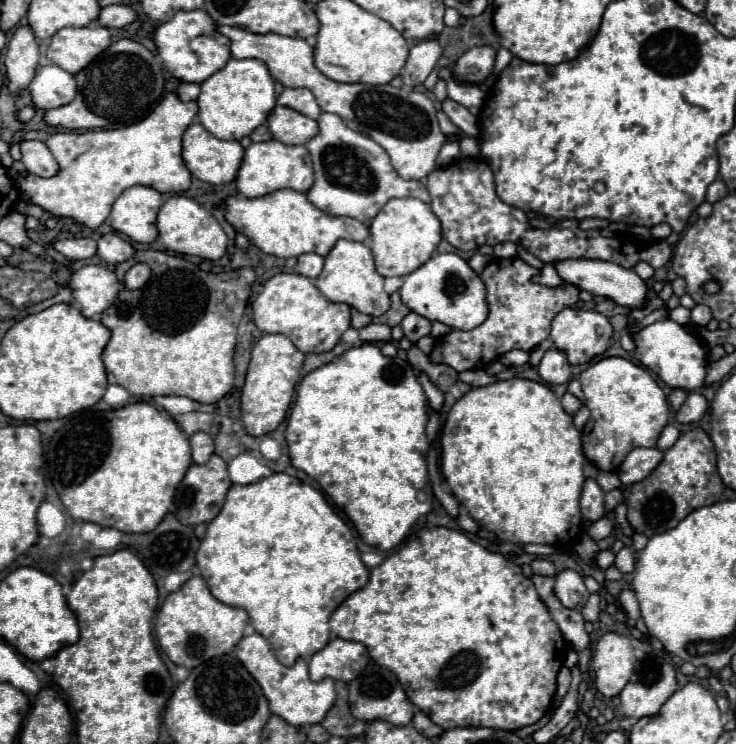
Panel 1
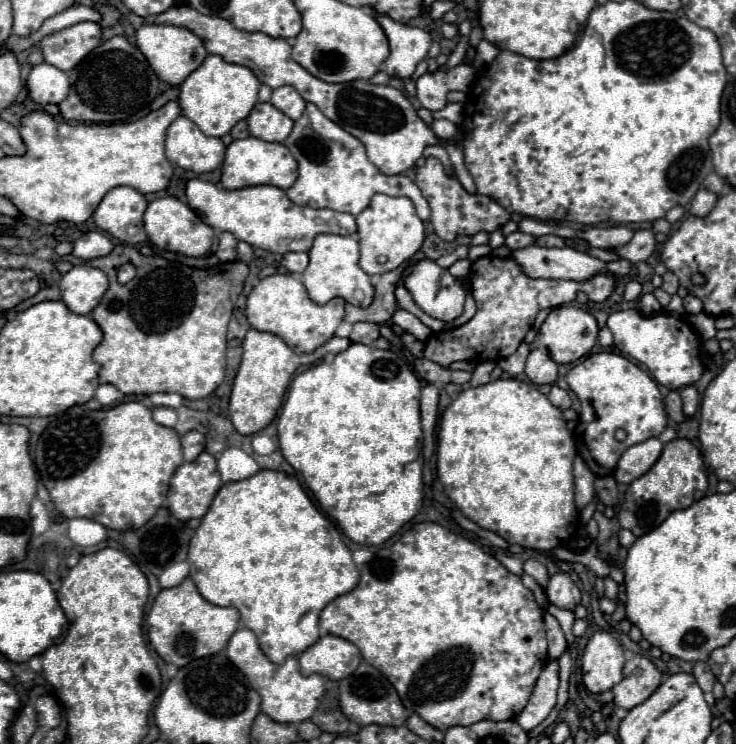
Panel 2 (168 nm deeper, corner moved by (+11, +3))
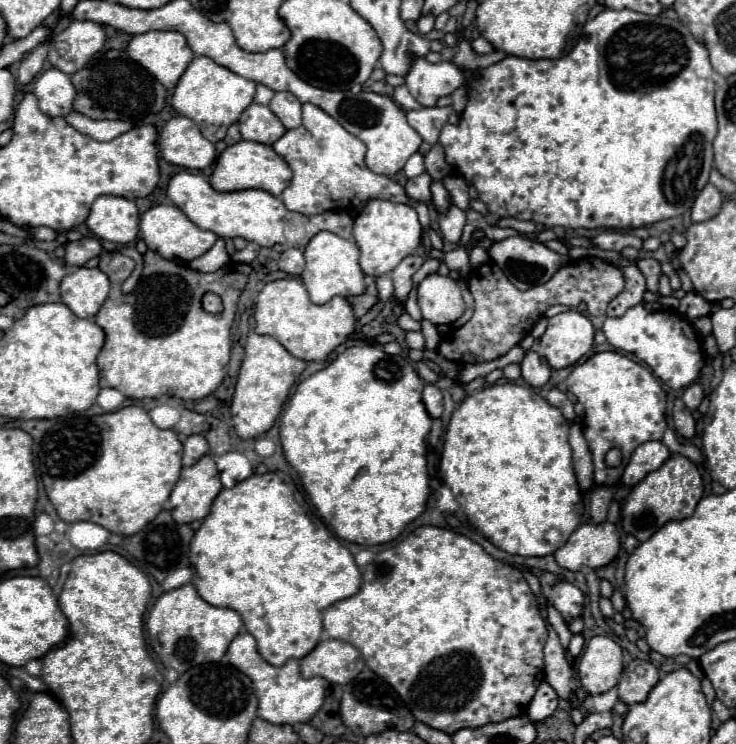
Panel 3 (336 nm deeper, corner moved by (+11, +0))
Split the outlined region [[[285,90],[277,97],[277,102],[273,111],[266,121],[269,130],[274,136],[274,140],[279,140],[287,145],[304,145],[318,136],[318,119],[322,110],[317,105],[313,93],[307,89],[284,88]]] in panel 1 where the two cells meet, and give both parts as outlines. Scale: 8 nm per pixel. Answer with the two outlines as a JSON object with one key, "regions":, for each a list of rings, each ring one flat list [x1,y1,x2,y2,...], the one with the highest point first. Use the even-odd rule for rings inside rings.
{"regions":[[[284,88,285,90,277,97,276,105,287,106,303,114,318,120,322,110,317,105,317,101,313,93,307,89]],[[276,105,266,121,274,140,287,145,304,145,318,136,318,120,296,112,287,106]]]}

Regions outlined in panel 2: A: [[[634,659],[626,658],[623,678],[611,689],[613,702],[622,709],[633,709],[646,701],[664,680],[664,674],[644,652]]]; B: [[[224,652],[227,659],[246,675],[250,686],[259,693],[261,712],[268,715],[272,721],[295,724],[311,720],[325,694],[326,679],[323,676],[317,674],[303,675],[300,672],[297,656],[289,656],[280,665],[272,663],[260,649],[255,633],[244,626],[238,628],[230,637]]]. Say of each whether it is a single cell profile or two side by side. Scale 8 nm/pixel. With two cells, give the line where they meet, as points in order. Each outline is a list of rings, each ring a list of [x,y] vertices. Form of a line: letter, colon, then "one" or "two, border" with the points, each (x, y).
A: one
B: one

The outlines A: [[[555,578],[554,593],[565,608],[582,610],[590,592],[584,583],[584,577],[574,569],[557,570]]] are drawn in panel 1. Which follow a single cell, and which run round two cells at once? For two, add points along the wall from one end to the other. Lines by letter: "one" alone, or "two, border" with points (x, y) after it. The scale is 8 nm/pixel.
A: one

